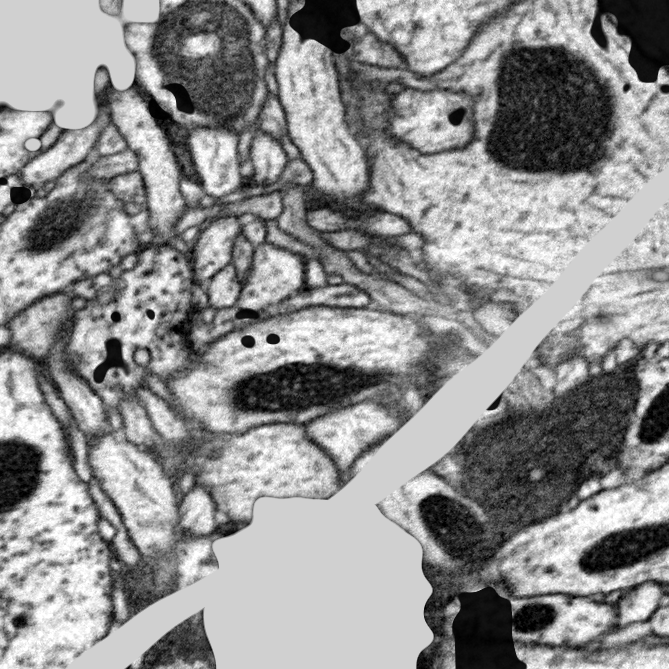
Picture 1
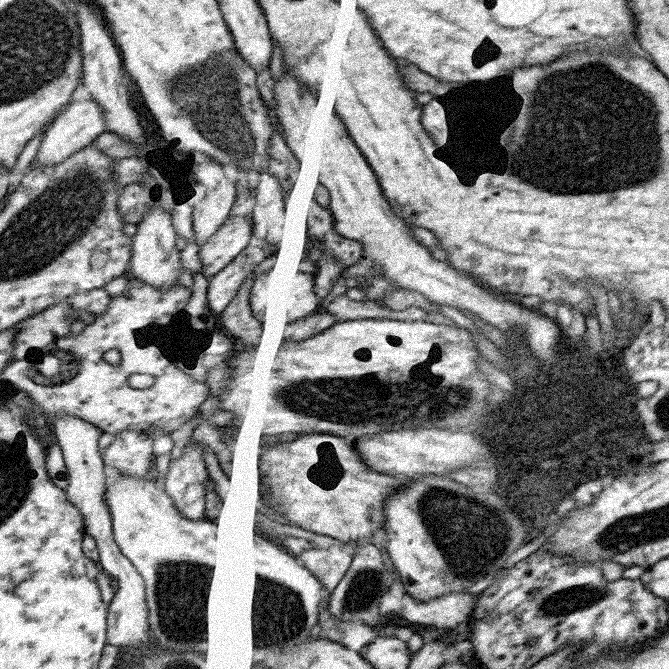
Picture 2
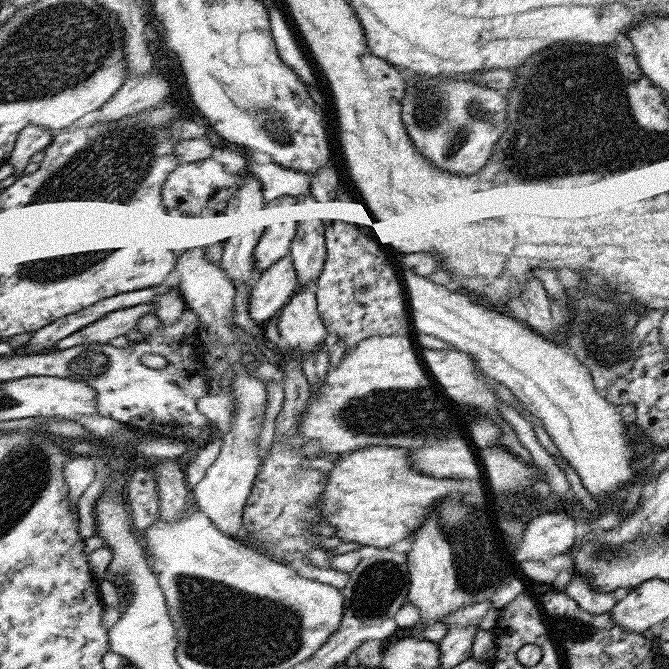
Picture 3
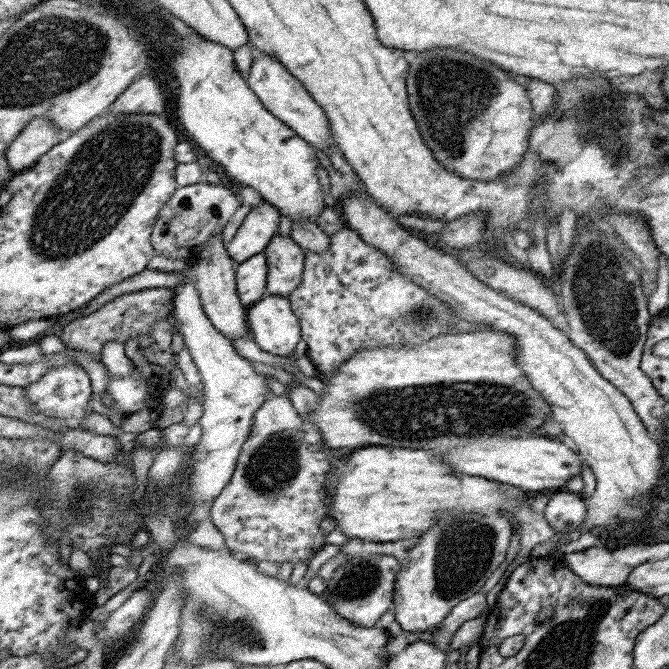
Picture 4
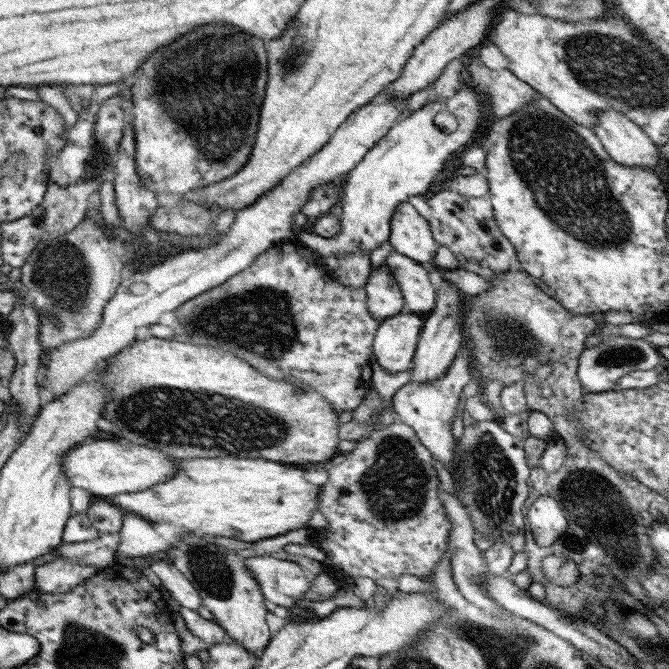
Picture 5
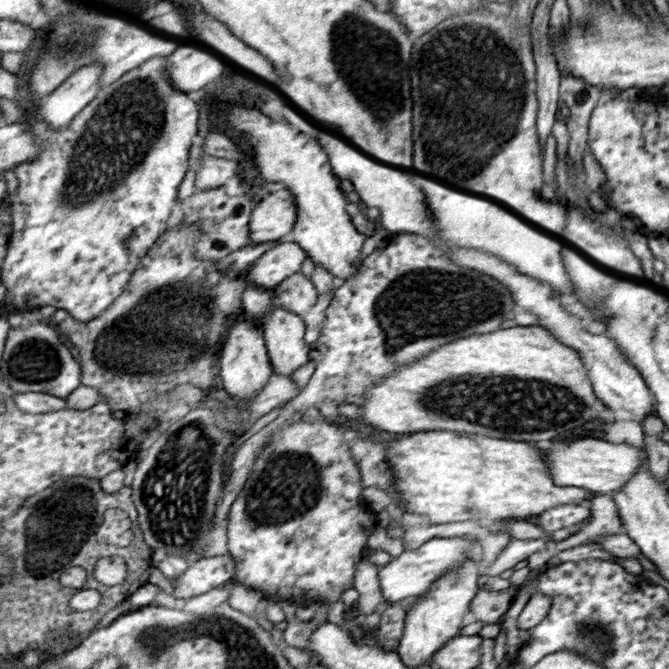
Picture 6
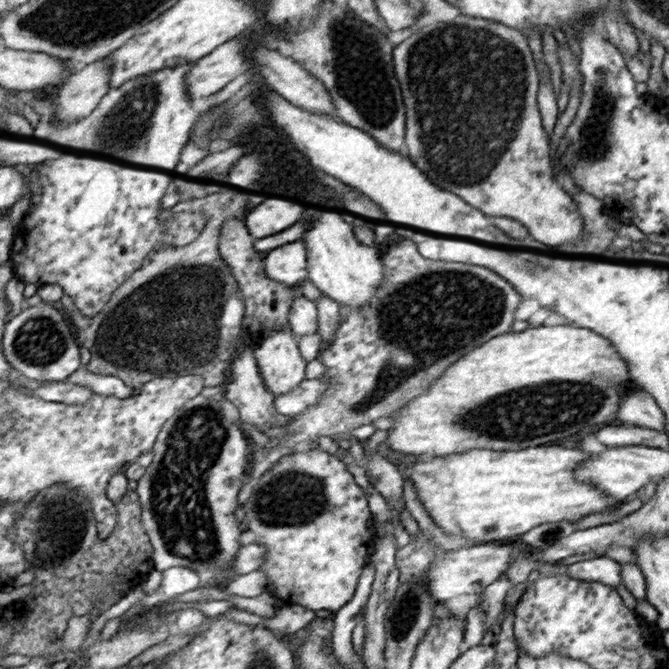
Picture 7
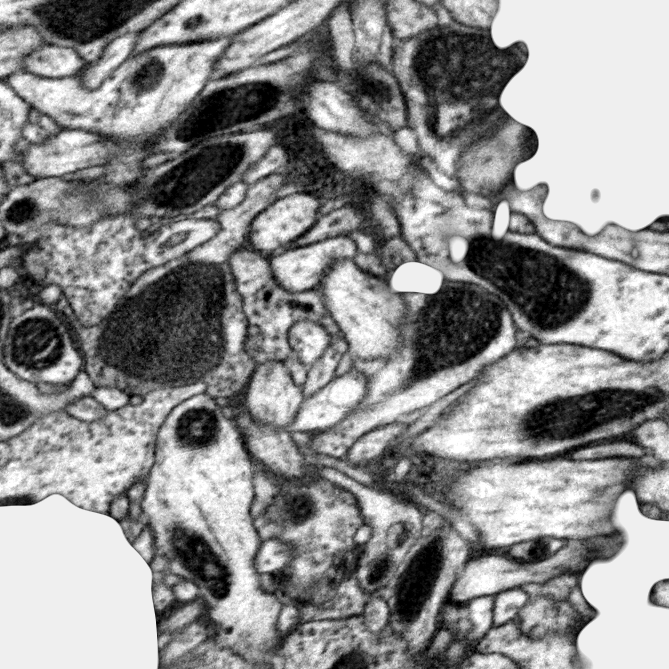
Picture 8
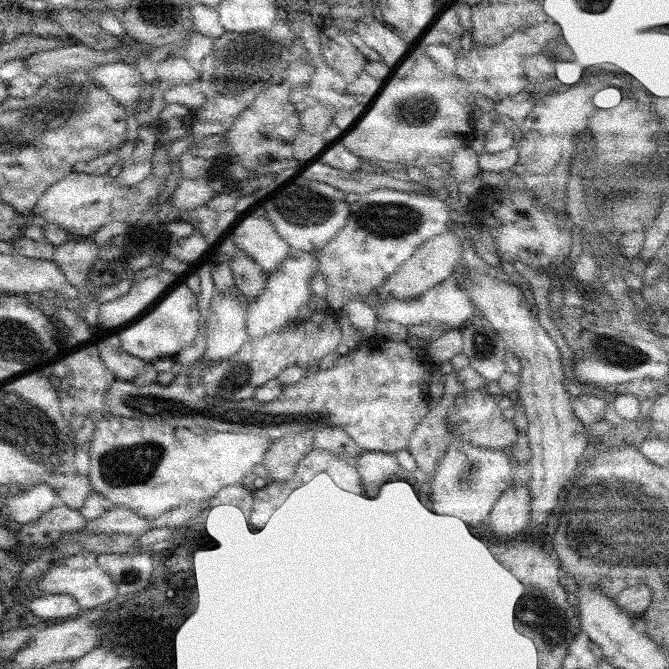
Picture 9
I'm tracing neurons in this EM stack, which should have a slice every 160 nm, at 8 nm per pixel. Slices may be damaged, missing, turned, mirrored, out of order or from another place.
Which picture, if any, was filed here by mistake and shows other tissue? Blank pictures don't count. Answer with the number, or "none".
9

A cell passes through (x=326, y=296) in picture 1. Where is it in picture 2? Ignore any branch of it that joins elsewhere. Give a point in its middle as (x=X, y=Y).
(x=315, y=323)

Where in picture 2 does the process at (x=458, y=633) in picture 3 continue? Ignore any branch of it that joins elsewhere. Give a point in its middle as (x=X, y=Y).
(x=426, y=663)

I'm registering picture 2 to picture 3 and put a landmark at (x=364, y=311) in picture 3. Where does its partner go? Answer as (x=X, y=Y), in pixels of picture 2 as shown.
(x=350, y=301)

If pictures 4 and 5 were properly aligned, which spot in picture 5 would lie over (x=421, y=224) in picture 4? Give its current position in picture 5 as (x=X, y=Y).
(x=254, y=224)

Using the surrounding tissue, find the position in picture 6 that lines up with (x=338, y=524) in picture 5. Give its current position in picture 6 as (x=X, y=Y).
(x=329, y=509)

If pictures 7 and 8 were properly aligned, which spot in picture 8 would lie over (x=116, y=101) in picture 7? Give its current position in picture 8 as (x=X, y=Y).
(x=118, y=88)

